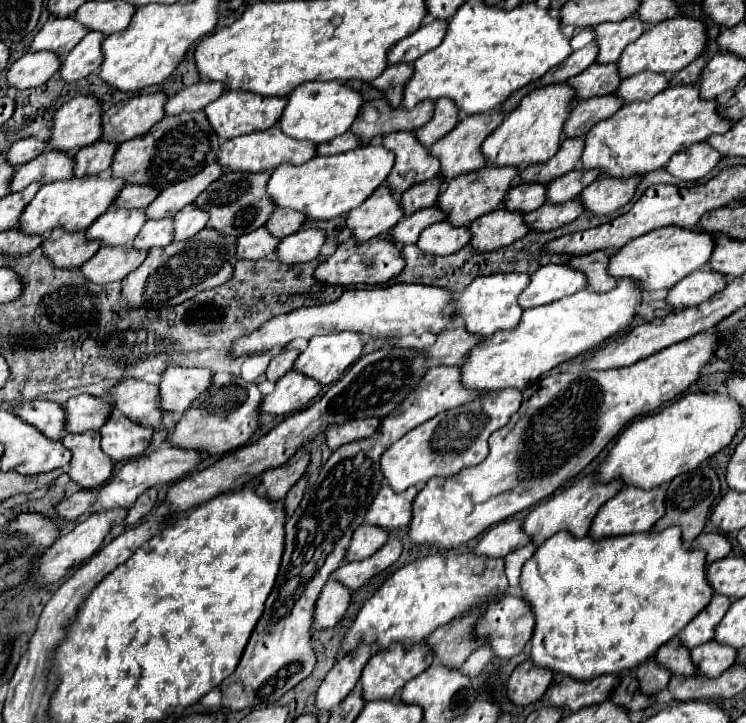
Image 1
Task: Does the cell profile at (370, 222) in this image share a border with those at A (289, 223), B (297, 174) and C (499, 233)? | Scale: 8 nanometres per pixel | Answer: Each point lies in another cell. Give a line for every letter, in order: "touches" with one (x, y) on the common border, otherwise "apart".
A: apart
B: touches (366, 198)
C: apart

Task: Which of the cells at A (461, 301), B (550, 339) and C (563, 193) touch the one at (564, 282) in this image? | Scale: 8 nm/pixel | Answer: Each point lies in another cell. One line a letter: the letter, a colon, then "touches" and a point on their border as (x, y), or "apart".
A: touches (522, 291)
B: touches (556, 300)
C: apart

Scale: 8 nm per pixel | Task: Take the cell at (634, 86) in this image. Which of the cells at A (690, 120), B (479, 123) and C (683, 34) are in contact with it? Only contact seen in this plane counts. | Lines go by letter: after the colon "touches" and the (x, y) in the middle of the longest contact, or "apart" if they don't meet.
A: touches (647, 99)
B: apart
C: touches (647, 71)

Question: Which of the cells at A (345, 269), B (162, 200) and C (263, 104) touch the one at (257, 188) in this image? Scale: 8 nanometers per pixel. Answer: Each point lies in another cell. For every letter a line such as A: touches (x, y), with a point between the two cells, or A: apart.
A: apart
B: touches (207, 187)
C: apart

